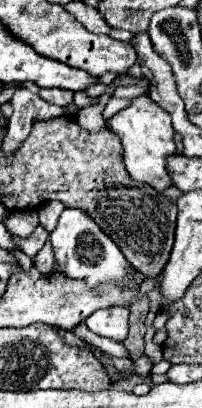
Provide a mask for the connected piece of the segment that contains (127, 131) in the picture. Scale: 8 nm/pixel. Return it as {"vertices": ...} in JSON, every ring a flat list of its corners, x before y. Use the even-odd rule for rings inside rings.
{"vertices":[[148,96,134,98,132,106,114,114,114,118,110,118,108,126,120,136,120,142,122,142,122,148,124,148,124,152,122,152,124,166,126,166,126,172,132,180,150,184,160,194,166,188,174,186,172,178,168,176,168,170,166,170,168,156,176,154,176,144,174,144,174,138,172,138,174,128,172,128,170,116,162,108,158,108,158,104,150,102]]}

